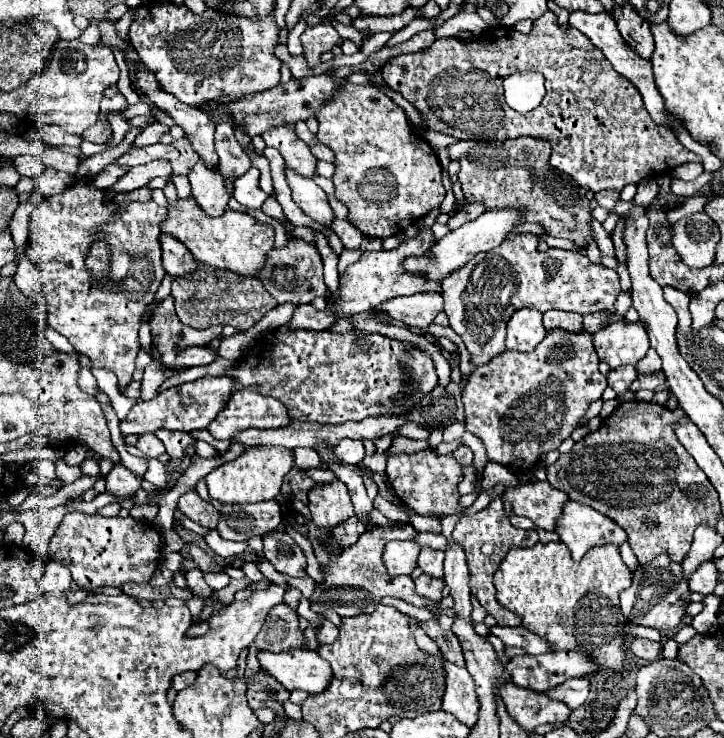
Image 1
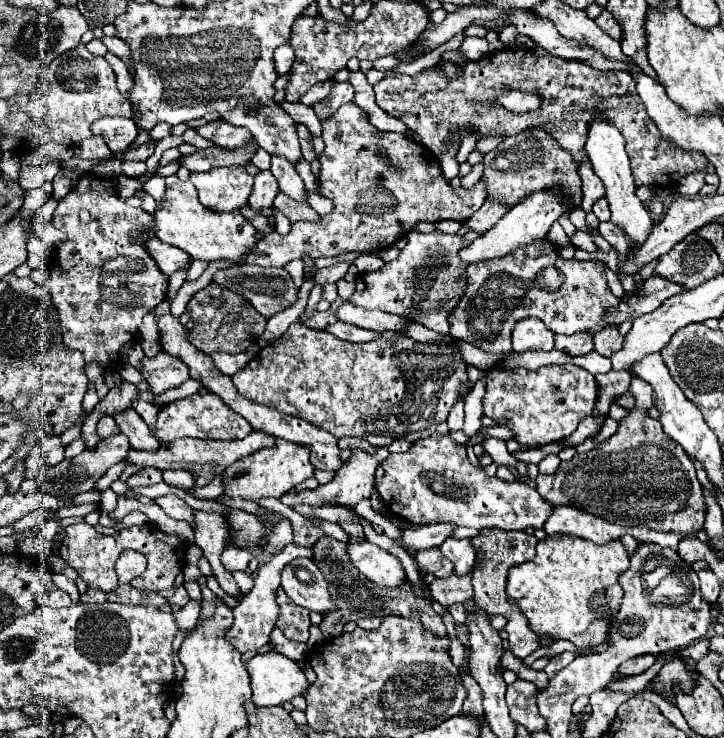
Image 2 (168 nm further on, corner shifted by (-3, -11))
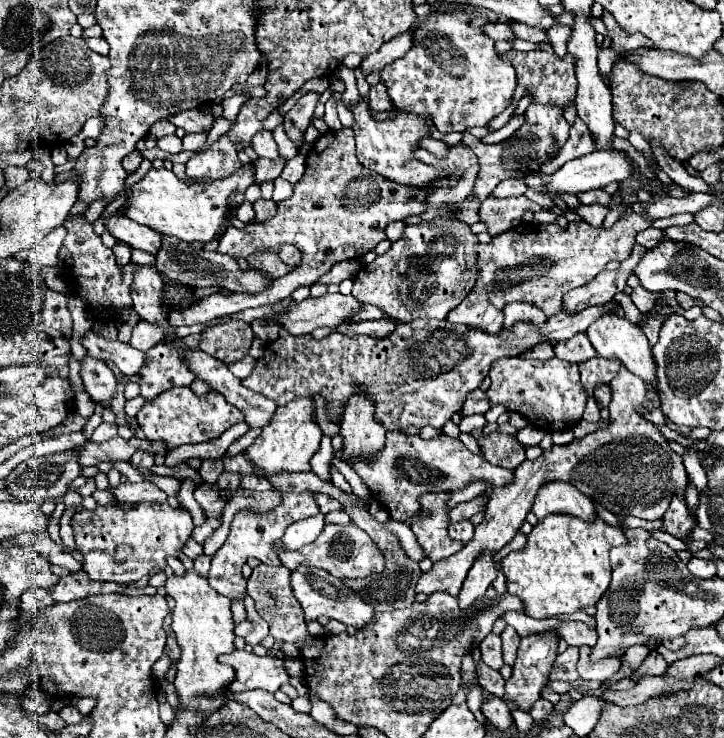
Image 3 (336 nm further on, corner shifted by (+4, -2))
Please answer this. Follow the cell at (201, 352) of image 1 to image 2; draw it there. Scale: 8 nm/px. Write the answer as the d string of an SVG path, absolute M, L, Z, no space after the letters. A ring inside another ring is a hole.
M159 352L153 358L145 356L139 362L139 372L147 380L153 394L161 394L169 388L177 388L189 378L187 366L181 360L169 356L167 352Z

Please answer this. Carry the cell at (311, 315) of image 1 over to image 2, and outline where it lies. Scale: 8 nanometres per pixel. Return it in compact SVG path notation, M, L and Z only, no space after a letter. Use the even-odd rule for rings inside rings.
M335 322L335 324L331 324L331 326L327 328L327 332L333 334L335 338L339 338L339 340L345 340L345 342L371 342L371 340L379 338L379 332L363 330L363 328L345 324L345 322Z

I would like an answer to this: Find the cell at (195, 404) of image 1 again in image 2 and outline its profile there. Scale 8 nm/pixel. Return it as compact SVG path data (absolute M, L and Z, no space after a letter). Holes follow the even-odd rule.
M115 434L115 436L107 438L107 440L99 440L95 448L85 450L85 452L77 454L77 456L71 458L71 460L63 460L63 462L51 466L51 468L45 468L45 470L35 478L35 480L39 482L39 492L49 494L49 496L61 496L63 492L69 492L69 494L73 494L73 496L75 496L75 494L81 494L81 492L89 492L89 490L93 490L95 482L105 474L105 470L107 470L109 466L121 462L121 460L127 456L129 448L131 448L129 440L127 440L125 436L121 436L121 434Z

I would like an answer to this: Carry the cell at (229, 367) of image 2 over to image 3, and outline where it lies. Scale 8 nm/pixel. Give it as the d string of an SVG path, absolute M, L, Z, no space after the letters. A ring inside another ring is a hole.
M244 355L240 361L230 363L230 365L228 365L228 369L230 369L230 371L232 371L232 373L238 377L238 379L244 379L244 377L248 377L248 375L252 373L254 363L256 363L256 359L254 359L254 357Z

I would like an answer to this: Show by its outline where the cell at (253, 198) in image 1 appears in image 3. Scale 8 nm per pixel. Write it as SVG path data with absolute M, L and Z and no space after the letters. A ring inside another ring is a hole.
M256 159L252 165L254 165L254 183L256 185L262 185L266 181L274 181L280 173L282 173L282 167L284 167L286 159L276 159L276 163L268 163L268 159Z

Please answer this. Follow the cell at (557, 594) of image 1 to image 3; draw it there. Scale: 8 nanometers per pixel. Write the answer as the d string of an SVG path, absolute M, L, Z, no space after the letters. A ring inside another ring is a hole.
M550 515L532 529L532 533L528 535L528 545L524 549L508 553L502 559L500 567L508 579L508 593L518 595L520 601L524 603L524 613L534 619L550 619L580 609L590 609L600 601L600 597L606 593L610 585L610 561L608 561L610 547L624 543L626 535L622 533L622 529L610 527L602 519L588 523L570 515Z

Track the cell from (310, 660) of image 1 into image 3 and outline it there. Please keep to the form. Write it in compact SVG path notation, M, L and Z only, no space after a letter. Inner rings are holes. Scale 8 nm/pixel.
M232 651L230 655L220 655L220 663L234 667L236 679L230 683L230 691L240 693L248 689L266 689L270 693L278 691L280 685L288 683L290 675L284 667L284 659L278 657L258 657L250 651Z

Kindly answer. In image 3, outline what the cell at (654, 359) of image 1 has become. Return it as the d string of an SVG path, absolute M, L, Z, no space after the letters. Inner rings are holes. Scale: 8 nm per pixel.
M620 367L618 375L610 383L612 387L612 403L608 409L610 423L594 433L588 433L582 439L574 439L568 445L554 445L550 451L542 453L536 461L524 461L516 467L516 483L512 487L500 487L500 491L492 491L486 509L484 521L476 525L474 539L462 547L458 553L434 563L430 571L422 573L416 591L432 595L436 591L450 593L458 597L462 581L472 567L472 563L484 551L502 549L524 523L536 493L544 483L564 481L574 485L580 493L600 503L614 515L634 515L640 519L658 519L664 517L672 495L684 497L688 487L688 475L684 471L684 461L678 453L672 451L668 439L658 431L658 425L646 421L636 407L646 397L646 383L632 375L626 367Z

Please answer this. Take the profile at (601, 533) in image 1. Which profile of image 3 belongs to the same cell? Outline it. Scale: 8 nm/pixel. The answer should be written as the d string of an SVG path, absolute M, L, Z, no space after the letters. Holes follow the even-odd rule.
M566 483L544 485L536 495L532 511L538 519L544 519L546 515L552 515L552 513L572 515L584 521L592 521L598 517L594 503L586 495L580 495L580 491L576 491L572 485L566 485Z

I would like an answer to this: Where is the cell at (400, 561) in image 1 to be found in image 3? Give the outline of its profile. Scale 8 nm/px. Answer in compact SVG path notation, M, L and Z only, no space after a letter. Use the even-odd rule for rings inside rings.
M354 523L350 525L326 525L324 531L318 535L316 543L304 545L298 551L282 551L280 541L276 541L276 551L284 567L290 571L298 565L312 565L328 571L334 577L368 577L372 573L382 573L384 571L384 555L380 549L372 543L366 531L360 531Z

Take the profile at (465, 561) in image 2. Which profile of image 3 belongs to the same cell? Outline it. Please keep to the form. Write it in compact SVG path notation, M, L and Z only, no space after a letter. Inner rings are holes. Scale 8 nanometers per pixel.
M468 519L460 521L460 523L454 523L454 525L448 527L448 535L450 535L450 539L460 541L460 543L466 545L472 539L472 535L474 535L474 525Z

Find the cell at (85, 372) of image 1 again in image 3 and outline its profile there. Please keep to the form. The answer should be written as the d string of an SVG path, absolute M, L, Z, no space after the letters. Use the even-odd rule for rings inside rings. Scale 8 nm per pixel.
M100 423L98 427L96 427L96 431L94 431L94 435L92 435L92 441L96 441L96 443L102 443L102 441L108 441L108 439L112 439L112 437L116 437L118 435L118 425L116 423Z

